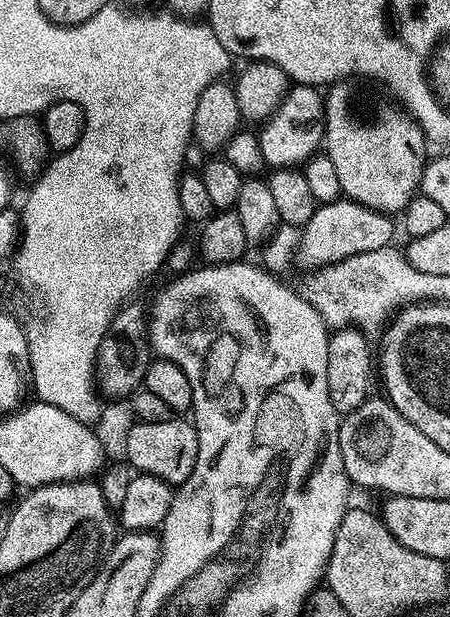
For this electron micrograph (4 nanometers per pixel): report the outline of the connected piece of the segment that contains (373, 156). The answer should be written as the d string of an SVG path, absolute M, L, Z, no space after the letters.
M341 83L328 86L323 97L323 151L335 163L339 175L339 187L350 201L358 201L369 209L386 215L397 215L413 200L418 192L421 176L427 164L425 145L427 138L421 126L408 112L392 113L389 109L369 109L364 113L357 109L353 97L345 93Z

